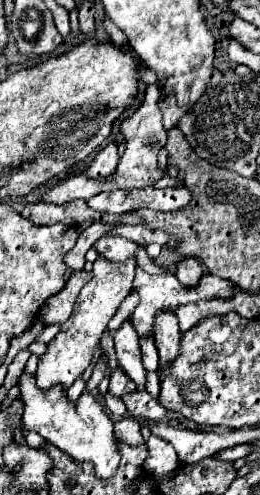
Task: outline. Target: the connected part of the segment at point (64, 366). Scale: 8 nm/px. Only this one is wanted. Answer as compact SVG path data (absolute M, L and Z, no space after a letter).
M99 256L93 262L93 278L79 292L71 318L63 324L59 334L47 344L47 352L43 356L39 356L35 380L41 390L49 390L53 386L63 386L63 392L67 392L67 388L85 372L85 368L91 366L93 354L99 348L101 336L107 330L109 320L117 312L117 308L125 300L125 296L131 292L133 276L135 276L133 260L127 260L123 264L113 264Z

